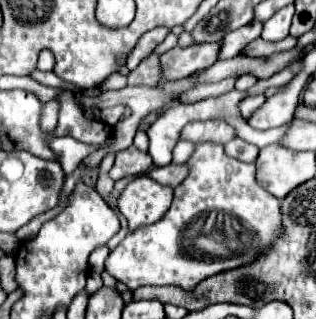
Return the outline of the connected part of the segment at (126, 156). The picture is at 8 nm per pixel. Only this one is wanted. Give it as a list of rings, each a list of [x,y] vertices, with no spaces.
[[[129,146],[127,150],[117,152],[115,166],[111,168],[109,176],[111,176],[113,180],[119,180],[119,178],[125,178],[125,176],[143,174],[143,172],[147,172],[151,166],[153,166],[153,162],[151,162],[149,154],[139,152],[135,146]]]

